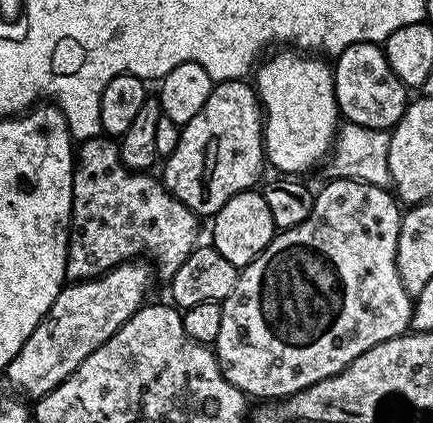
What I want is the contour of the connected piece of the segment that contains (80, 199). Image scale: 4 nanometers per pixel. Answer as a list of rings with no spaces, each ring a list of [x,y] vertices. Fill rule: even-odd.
[[[98,135],[92,140],[83,141],[75,149],[72,170],[72,227],[68,233],[68,261],[64,271],[69,281],[95,280],[103,272],[109,272],[111,268],[137,258],[144,258],[144,255],[152,256],[155,275],[157,272],[164,282],[171,281],[178,266],[182,266],[192,249],[197,247],[196,223],[196,213],[182,206],[178,198],[171,196],[157,177],[155,180],[148,172],[134,172],[124,165],[115,139]]]

